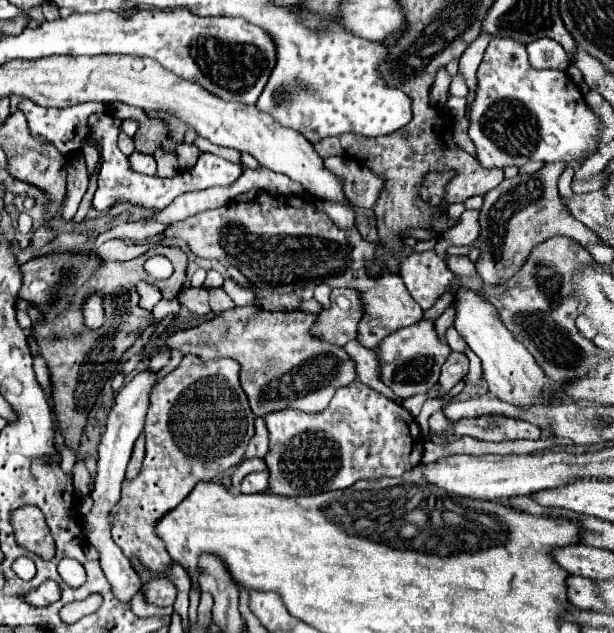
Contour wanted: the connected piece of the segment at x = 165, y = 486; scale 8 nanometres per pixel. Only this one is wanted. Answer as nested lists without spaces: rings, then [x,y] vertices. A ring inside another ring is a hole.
[[[185,355],[177,369],[157,383],[151,393],[151,405],[145,421],[147,455],[141,473],[133,481],[123,483],[121,499],[111,511],[113,539],[123,555],[141,561],[153,579],[141,585],[145,603],[171,607],[177,597],[177,587],[169,579],[171,557],[163,549],[163,541],[155,537],[155,523],[167,511],[177,507],[199,481],[209,481],[215,475],[241,463],[245,449],[253,437],[255,415],[239,381],[241,365],[231,357],[201,361],[197,355]]]

